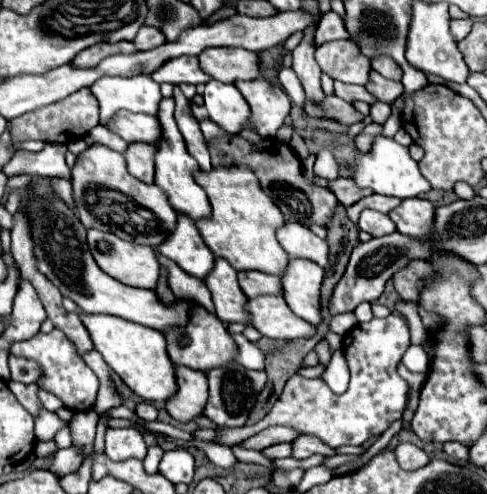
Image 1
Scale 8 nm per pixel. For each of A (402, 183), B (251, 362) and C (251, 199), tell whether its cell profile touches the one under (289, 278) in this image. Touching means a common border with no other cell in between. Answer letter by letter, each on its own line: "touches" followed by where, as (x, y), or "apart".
A: apart
B: apart
C: touches (285, 268)

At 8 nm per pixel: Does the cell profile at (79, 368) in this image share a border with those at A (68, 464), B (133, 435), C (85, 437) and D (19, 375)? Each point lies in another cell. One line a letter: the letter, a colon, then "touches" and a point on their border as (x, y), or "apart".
A: apart
B: apart
C: touches (82, 411)
D: touches (31, 361)

